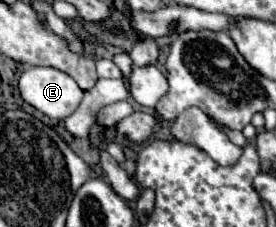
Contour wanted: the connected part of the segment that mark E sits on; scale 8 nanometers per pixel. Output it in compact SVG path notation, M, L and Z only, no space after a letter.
M28 66L20 80L18 90L24 102L52 120L64 120L82 102L84 92L64 72L54 68Z

